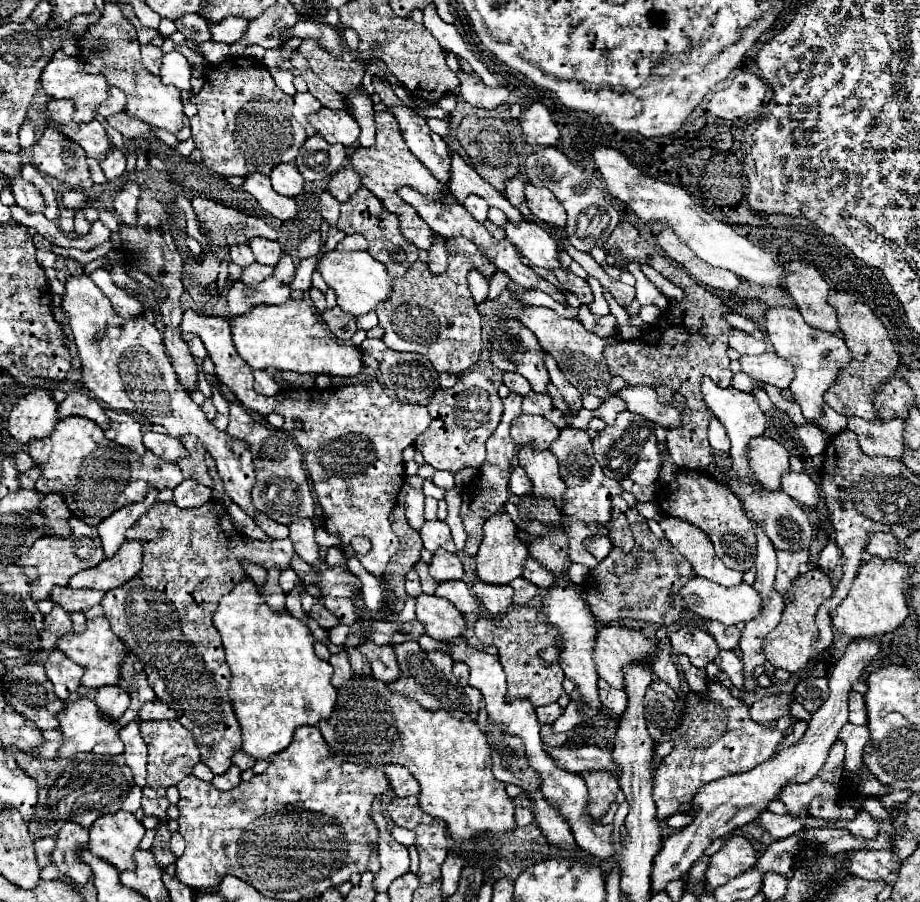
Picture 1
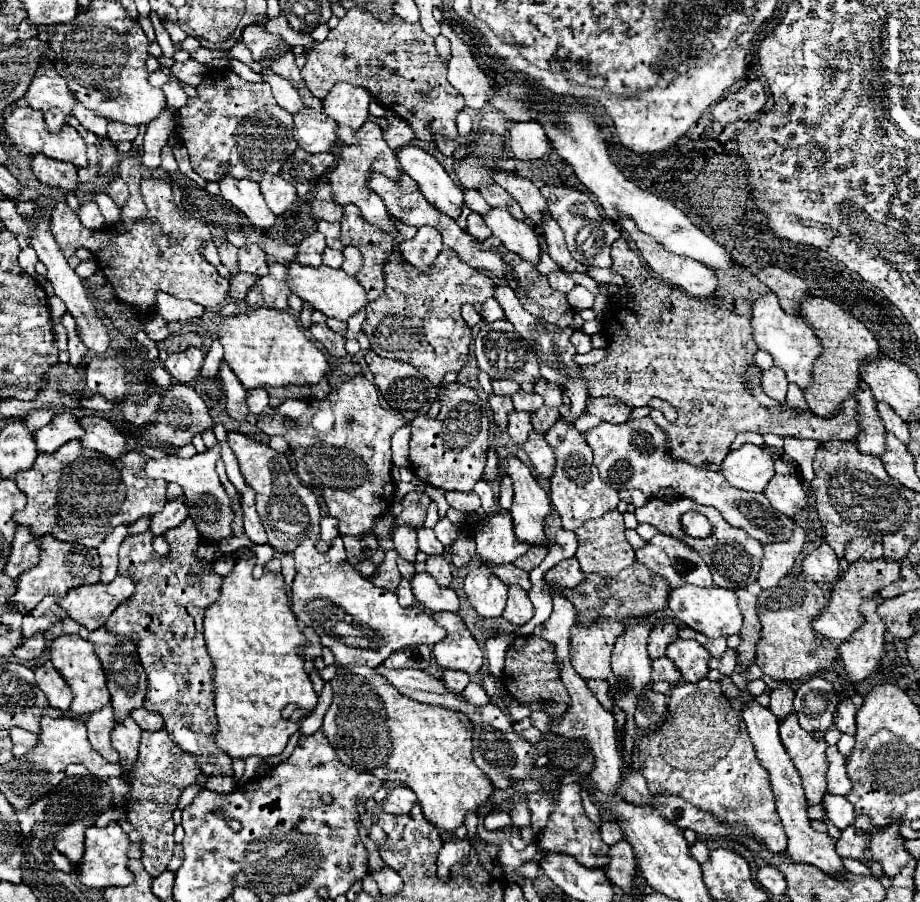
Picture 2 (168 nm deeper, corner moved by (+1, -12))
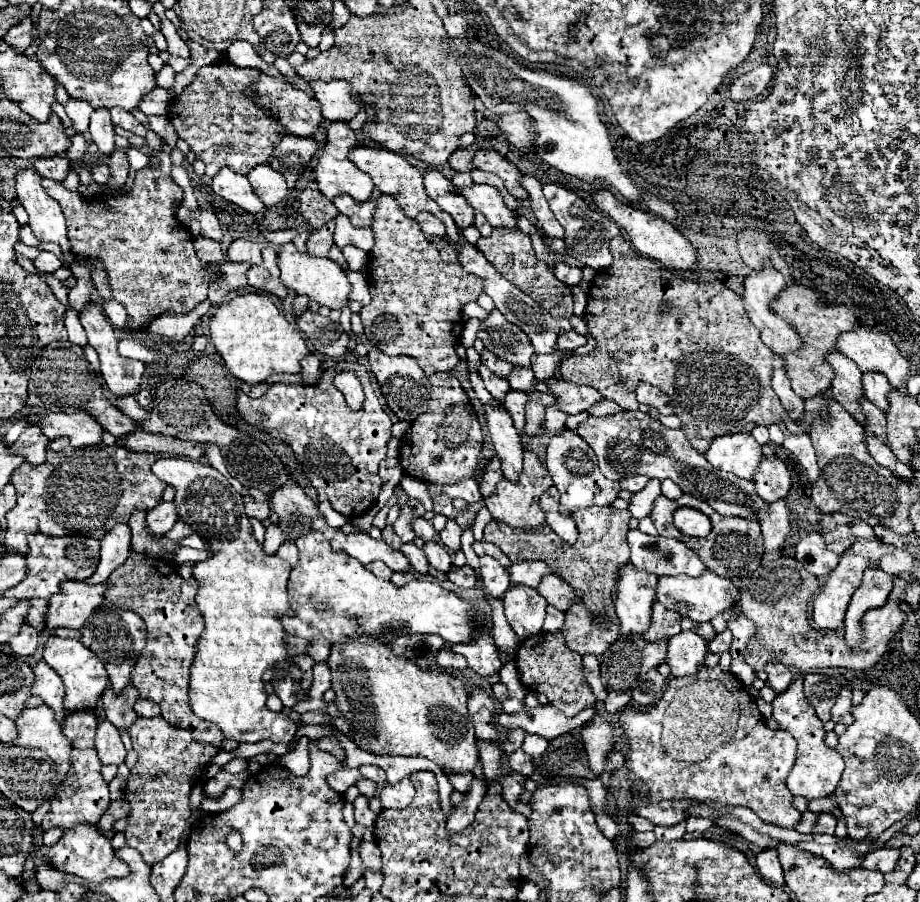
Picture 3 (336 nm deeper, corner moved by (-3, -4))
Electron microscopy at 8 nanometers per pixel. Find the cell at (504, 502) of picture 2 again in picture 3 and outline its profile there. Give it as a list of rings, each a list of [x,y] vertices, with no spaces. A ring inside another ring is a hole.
[[[495,456],[489,464],[487,464],[487,472],[481,478],[481,494],[487,498],[493,494],[497,482],[501,482],[505,476],[501,474],[501,460]]]

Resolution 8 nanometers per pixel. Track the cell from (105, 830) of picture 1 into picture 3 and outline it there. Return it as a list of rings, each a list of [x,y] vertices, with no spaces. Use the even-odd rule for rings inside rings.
[[[81,824],[81,826],[67,830],[57,844],[45,848],[45,856],[61,872],[75,874],[91,882],[103,882],[109,878],[121,878],[129,874],[129,866],[125,866],[125,862],[121,862],[121,858],[115,856],[115,850],[111,848],[111,838],[105,836],[93,824]]]

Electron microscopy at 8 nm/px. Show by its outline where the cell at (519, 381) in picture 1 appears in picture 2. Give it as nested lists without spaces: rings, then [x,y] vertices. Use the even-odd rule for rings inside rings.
[[[491,378],[491,386],[493,386],[493,392],[499,396],[513,396],[519,390],[519,384],[515,380],[509,380],[509,378],[503,378],[503,380]]]

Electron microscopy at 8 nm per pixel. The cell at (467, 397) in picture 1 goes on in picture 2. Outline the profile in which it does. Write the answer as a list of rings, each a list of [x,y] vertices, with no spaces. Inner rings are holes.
[[[453,382],[439,388],[441,408],[435,420],[415,418],[411,422],[409,468],[425,484],[443,490],[473,490],[483,476],[489,448],[489,416],[477,392],[465,384]]]

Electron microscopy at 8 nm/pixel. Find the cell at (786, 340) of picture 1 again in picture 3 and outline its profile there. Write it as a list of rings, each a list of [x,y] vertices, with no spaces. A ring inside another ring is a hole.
[[[767,260],[765,268],[761,272],[753,272],[745,278],[745,292],[743,292],[743,304],[745,310],[749,314],[749,320],[757,326],[759,334],[761,334],[761,342],[767,344],[771,348],[771,352],[775,354],[785,354],[785,352],[793,352],[793,350],[801,350],[801,336],[797,334],[797,330],[793,330],[793,326],[789,326],[779,314],[773,314],[773,300],[777,298],[777,292],[781,292],[781,288],[787,286],[787,280],[783,278],[781,272],[777,272],[773,268],[773,264]]]

